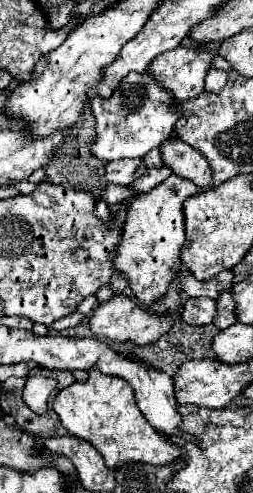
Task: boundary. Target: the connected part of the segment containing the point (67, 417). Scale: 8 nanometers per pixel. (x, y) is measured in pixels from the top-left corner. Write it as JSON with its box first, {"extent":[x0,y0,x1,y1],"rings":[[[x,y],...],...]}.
{"extent":[53,369,179,469],"rings":[[[93,369],[93,371],[89,371],[87,381],[75,381],[71,387],[65,387],[63,391],[59,391],[57,397],[53,399],[53,409],[69,433],[89,441],[103,455],[109,469],[119,469],[123,463],[147,463],[147,465],[159,467],[159,465],[169,465],[179,457],[179,449],[173,447],[171,443],[167,443],[167,439],[163,439],[147,423],[147,419],[141,415],[141,411],[135,403],[133,389],[119,377],[103,375],[97,369]]]}

